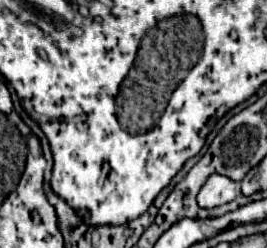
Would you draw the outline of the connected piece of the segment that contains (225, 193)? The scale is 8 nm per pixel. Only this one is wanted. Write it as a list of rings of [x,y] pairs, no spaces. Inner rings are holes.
[[[212,174],[198,192],[198,204],[200,208],[216,208],[232,202],[236,198],[236,192],[236,182],[228,180],[226,176]]]

